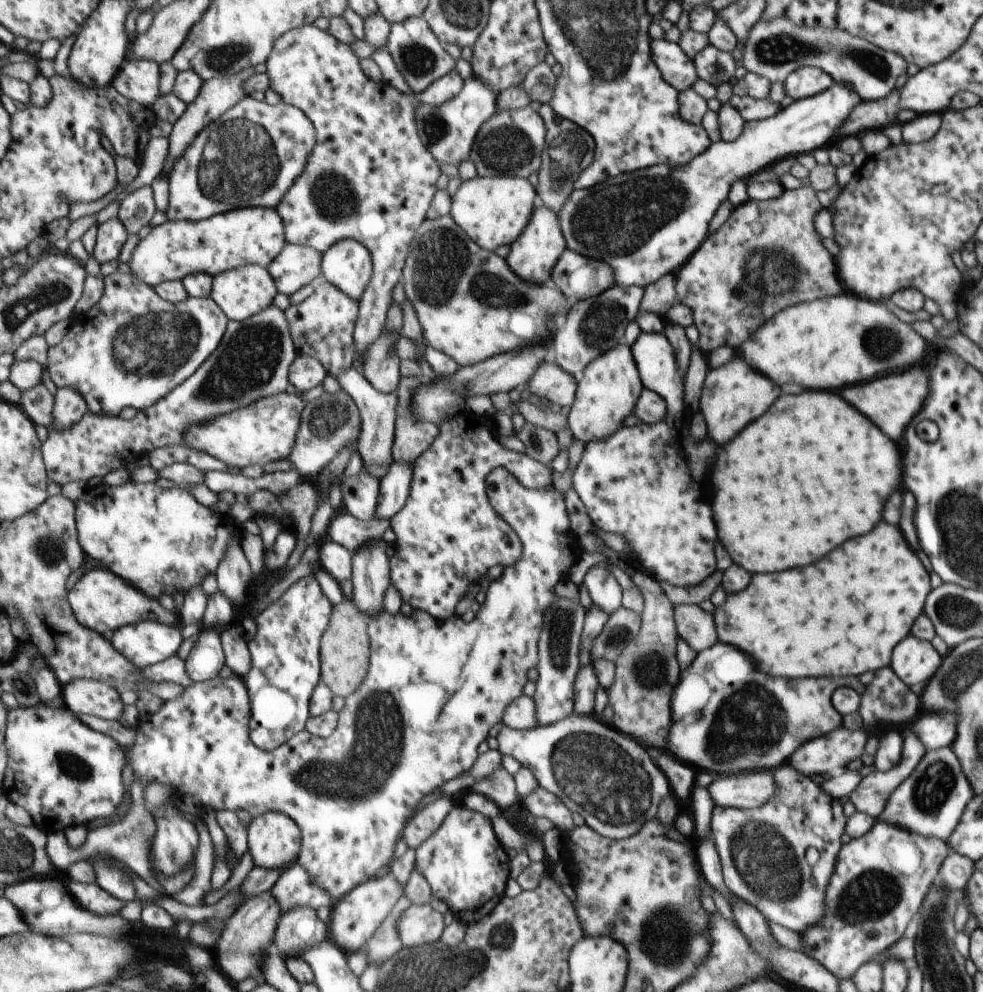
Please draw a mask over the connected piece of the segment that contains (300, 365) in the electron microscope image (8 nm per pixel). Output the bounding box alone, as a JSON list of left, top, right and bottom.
[291,354,329,392]

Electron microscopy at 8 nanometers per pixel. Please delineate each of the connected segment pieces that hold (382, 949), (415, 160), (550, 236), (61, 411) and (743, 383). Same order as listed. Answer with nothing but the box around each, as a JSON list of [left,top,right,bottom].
[[362,896,411,962],[267,25,440,356],[506,205,568,286],[54,388,91,430],[699,354,778,444]]

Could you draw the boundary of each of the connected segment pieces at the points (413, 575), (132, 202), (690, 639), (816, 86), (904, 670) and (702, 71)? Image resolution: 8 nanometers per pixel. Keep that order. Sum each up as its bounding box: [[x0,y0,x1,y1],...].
[[390,411,553,622],[119,186,158,235],[675,604,719,652],[783,66,834,101],[890,636,944,686],[693,45,738,87]]

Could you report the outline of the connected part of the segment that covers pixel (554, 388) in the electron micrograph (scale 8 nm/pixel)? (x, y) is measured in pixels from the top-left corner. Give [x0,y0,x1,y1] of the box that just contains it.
[526,361,579,407]

